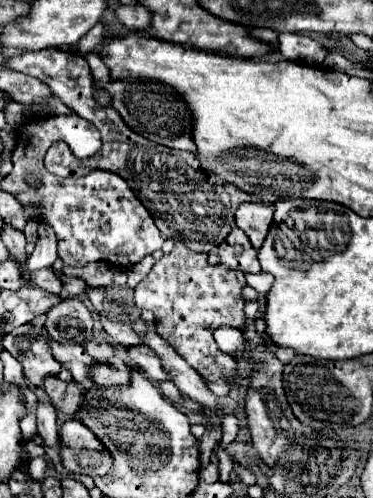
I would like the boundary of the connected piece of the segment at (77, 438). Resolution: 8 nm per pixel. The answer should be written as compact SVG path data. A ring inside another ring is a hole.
M67 419L61 425L59 435L65 447L61 449L61 459L69 471L89 475L93 479L111 473L113 455L79 419Z

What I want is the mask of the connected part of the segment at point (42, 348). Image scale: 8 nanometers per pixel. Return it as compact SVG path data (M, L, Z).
M37 315L31 323L5 335L3 347L23 365L25 377L31 385L41 387L45 375L57 375L61 365L51 355L49 333L45 329L45 315Z

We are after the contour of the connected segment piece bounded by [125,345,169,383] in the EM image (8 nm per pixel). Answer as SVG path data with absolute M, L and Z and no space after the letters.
M147 345L125 347L125 357L133 367L147 373L147 379L157 381L157 383L169 379L167 373L163 371L163 367L161 367L161 361L155 357L155 353L151 349L147 349Z

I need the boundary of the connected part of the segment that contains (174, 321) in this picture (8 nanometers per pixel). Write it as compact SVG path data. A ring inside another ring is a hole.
M175 241L173 251L163 255L153 265L149 275L135 287L135 303L139 309L149 309L155 313L157 333L165 337L207 381L223 379L233 383L237 379L237 357L217 349L213 331L221 325L245 325L245 299L241 295L247 285L245 273L231 271L225 265L211 265L207 257L207 253L191 251L185 243Z

